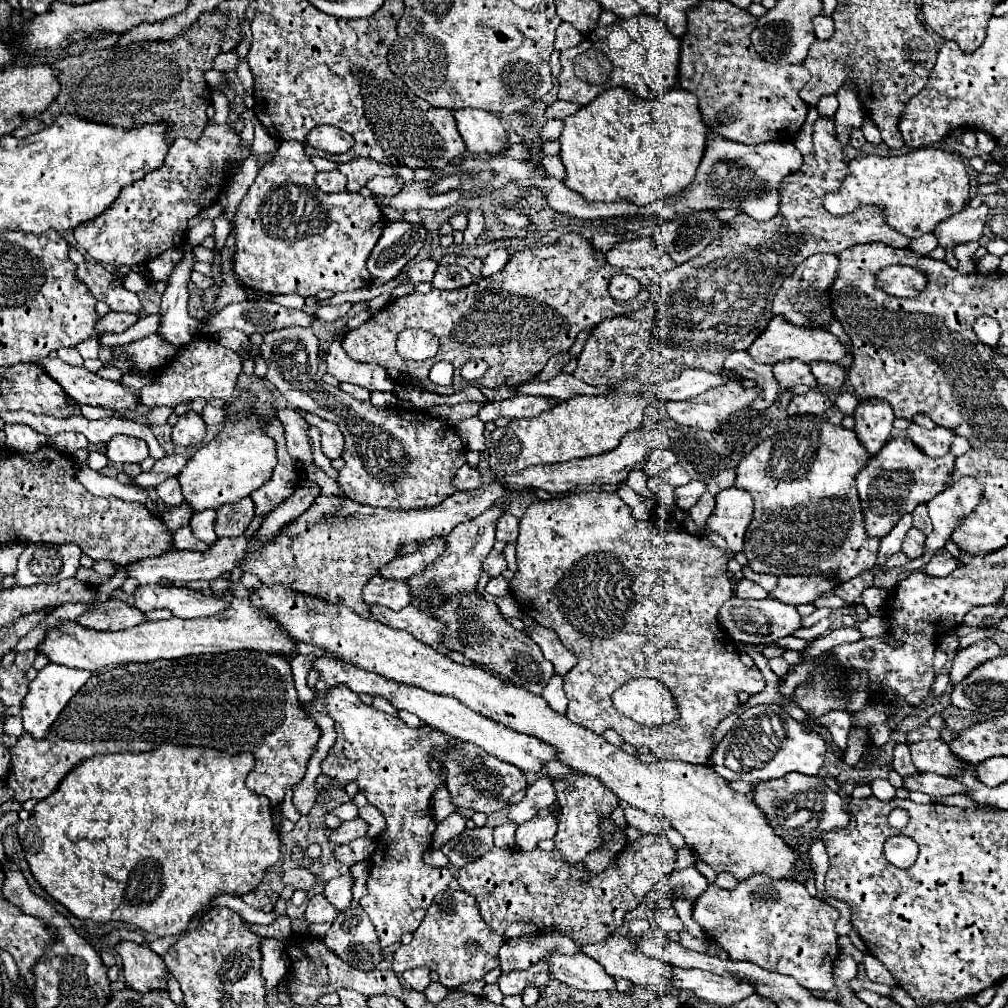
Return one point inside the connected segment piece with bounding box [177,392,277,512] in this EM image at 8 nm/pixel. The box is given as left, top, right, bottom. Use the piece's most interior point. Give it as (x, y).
(240, 458)

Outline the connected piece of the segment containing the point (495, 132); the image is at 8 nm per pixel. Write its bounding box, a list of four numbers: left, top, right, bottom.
[453,108,509,156]

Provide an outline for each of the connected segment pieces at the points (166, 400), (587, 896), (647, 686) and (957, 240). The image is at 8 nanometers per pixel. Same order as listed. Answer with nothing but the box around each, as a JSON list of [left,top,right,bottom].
[[141,336,241,408],[457,832,677,946],[613,678,677,726],[933,204,989,254]]

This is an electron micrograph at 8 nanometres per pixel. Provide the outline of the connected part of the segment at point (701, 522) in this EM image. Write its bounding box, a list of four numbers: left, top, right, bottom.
[689,492,715,537]

